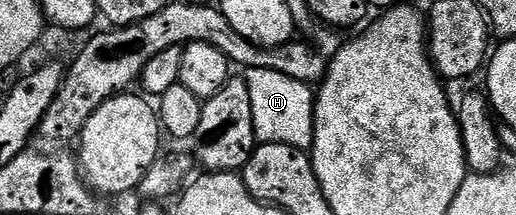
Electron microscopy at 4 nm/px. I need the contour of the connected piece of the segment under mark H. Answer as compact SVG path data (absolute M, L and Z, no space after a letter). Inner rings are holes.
M247 68L244 69L243 79L247 82L247 90L251 90L251 118L258 141L262 144L286 144L306 150L312 149L314 89L308 83L292 80L275 70Z

